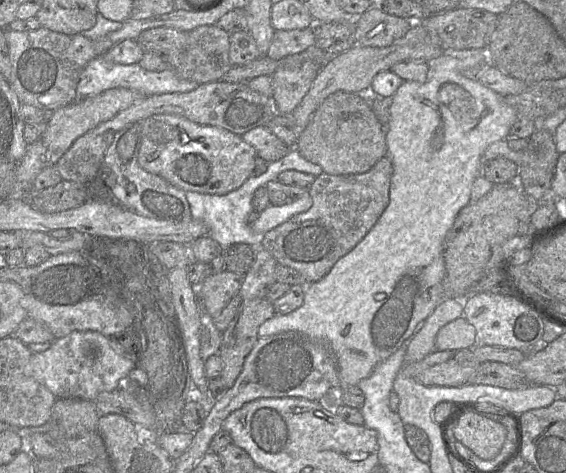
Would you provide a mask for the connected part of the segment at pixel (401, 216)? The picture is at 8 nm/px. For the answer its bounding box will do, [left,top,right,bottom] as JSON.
[258,49,518,391]

